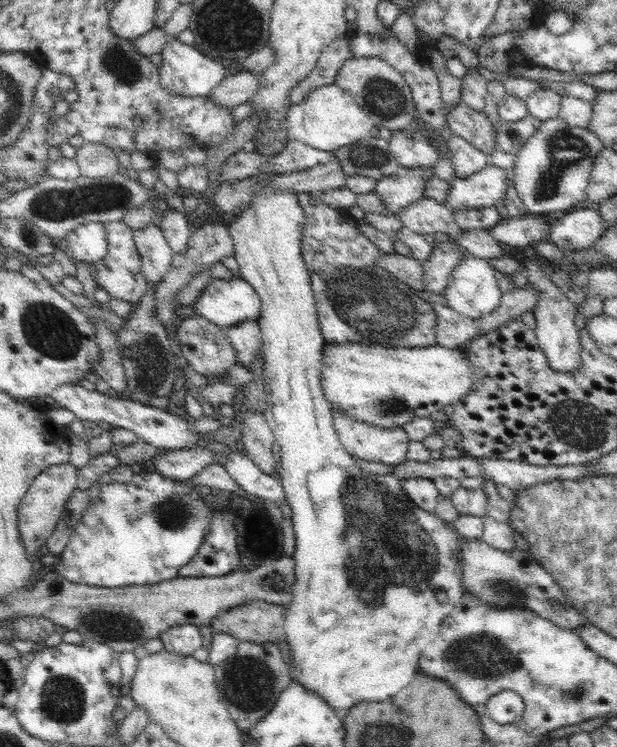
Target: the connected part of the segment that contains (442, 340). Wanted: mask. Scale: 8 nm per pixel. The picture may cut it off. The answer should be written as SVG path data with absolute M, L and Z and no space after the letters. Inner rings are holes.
M432 302L432 311L436 314L436 343L448 349L461 348L471 338L480 334L478 331L478 320L464 316L448 306L442 306L438 302Z

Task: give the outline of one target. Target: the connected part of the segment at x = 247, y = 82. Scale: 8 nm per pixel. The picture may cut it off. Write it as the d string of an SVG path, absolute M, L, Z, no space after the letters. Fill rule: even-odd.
M242 70L236 74L227 75L220 82L220 86L207 94L207 97L216 105L222 108L234 108L248 100L260 86L259 75Z

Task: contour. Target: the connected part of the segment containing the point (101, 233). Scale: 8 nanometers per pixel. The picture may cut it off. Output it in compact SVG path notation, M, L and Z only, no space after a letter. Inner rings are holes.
M87 222L76 226L65 237L77 262L92 263L107 253L106 231L99 222Z

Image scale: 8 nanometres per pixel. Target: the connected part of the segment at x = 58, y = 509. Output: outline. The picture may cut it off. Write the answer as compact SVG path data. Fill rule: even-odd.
M70 463L47 466L37 474L30 483L28 490L20 499L17 512L17 529L19 537L28 557L36 558L36 551L46 544L49 534L62 516L65 502L78 489L78 469Z

